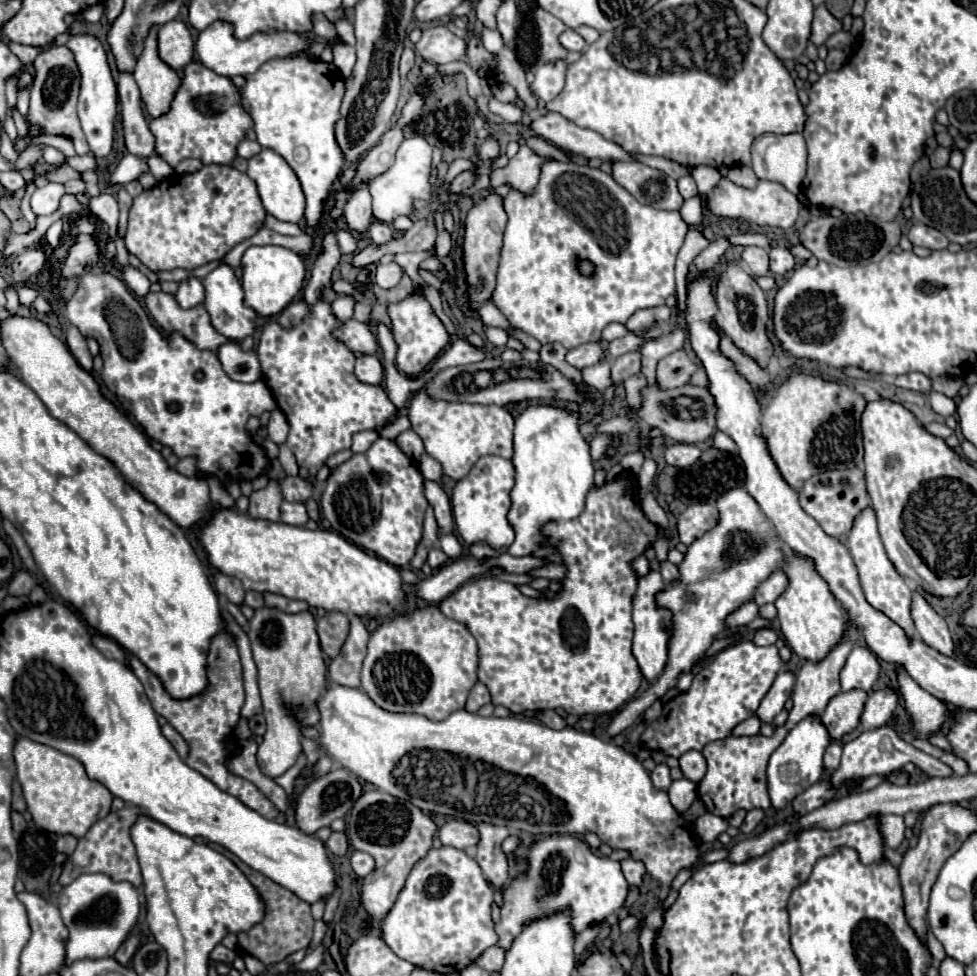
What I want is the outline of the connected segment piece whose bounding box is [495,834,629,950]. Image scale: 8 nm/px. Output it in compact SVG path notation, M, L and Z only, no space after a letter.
M551 834L535 840L525 854L525 862L527 870L519 870L503 890L501 920L495 924L499 936L497 946L501 950L509 950L523 928L541 918L569 910L571 928L575 930L575 936L579 936L583 930L603 922L625 904L629 884L623 876L621 864L595 856L587 842L571 834Z

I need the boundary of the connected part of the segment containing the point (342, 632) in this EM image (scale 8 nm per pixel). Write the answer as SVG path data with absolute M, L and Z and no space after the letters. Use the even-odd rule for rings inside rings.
M329 612L317 620L317 634L321 648L329 658L335 658L349 634L349 618L341 612Z

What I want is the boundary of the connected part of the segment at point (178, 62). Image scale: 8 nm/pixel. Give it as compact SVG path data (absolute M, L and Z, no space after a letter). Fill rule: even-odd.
M171 20L171 22L163 24L159 28L157 40L159 40L161 60L167 62L171 68L181 70L193 60L195 42L191 38L189 28L183 22Z

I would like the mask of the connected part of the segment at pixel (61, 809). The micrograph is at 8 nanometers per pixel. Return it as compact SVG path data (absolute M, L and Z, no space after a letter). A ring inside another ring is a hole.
M29 738L17 740L13 756L17 764L17 780L27 800L27 810L39 828L53 834L71 834L81 838L99 818L101 806L105 808L107 804L107 796L111 806L111 792L101 782L89 780L85 768L73 756L67 756L51 746L37 744Z

